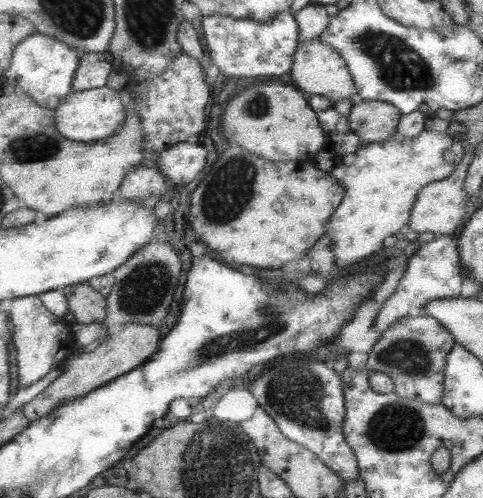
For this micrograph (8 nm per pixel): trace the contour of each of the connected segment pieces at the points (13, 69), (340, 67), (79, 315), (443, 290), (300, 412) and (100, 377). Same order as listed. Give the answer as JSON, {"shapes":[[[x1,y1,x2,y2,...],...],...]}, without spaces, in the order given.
{"shapes":[[[40,34,29,36,15,49,11,66,5,71,4,82,21,87,39,105,57,109,65,96,73,92,73,83,80,67,81,54,64,41]],[[313,39,301,43,295,55,295,64,290,73,294,85,308,95,318,94,327,97,333,104,337,100,349,99,353,104,360,99,359,90,354,81,354,76,349,70,345,57,321,39]],[[89,283,63,288,70,311,79,323,103,323,108,315,108,298]],[[437,235,433,241,423,244,410,258,404,277,399,281,395,292,381,307,380,314,377,315,375,320,377,333,381,336,397,321,407,317,412,308,425,309,429,302,460,297,465,280,458,244,449,236]],[[303,354,277,357,273,359,273,364,273,368,265,370,247,388,289,440,315,452,344,480,357,482,360,478,360,464,344,433,347,405,342,376,331,368,330,361,318,362]],[[125,324,121,332,111,334,93,351,82,353,79,356,71,356,65,362,68,364,67,370,32,401,22,405,23,414,27,415,31,422,44,419,61,404,67,404,69,400,83,398,89,392,96,391,97,388,119,379,119,376,124,376,135,368,143,366,160,350,162,340,159,327,153,324]]]}

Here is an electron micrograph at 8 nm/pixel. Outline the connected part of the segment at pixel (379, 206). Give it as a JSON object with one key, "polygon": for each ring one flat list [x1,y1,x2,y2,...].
{"polygon":[[452,127,443,132,424,130,418,137,412,139,397,132,386,141,367,144,366,147,357,150,356,154,347,154,336,160,329,173,337,177,346,190,343,202,327,224,327,234,332,241,337,266,347,268,347,266,363,262,364,259,383,250,385,238,404,232,408,228,409,219,412,218,413,207,417,203,421,189,432,182,448,179,453,171,457,170,458,165,453,166,449,150,455,142,453,134]]}

